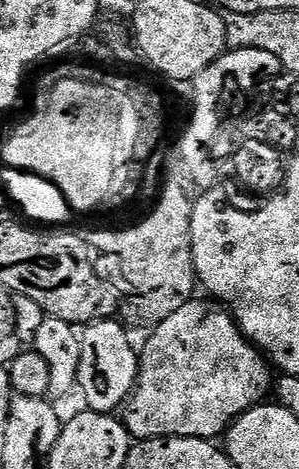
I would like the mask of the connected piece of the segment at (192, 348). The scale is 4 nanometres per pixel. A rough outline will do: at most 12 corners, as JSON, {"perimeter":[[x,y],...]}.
{"perimeter":[[225,306],[151,329],[131,439],[218,440],[271,393]]}

